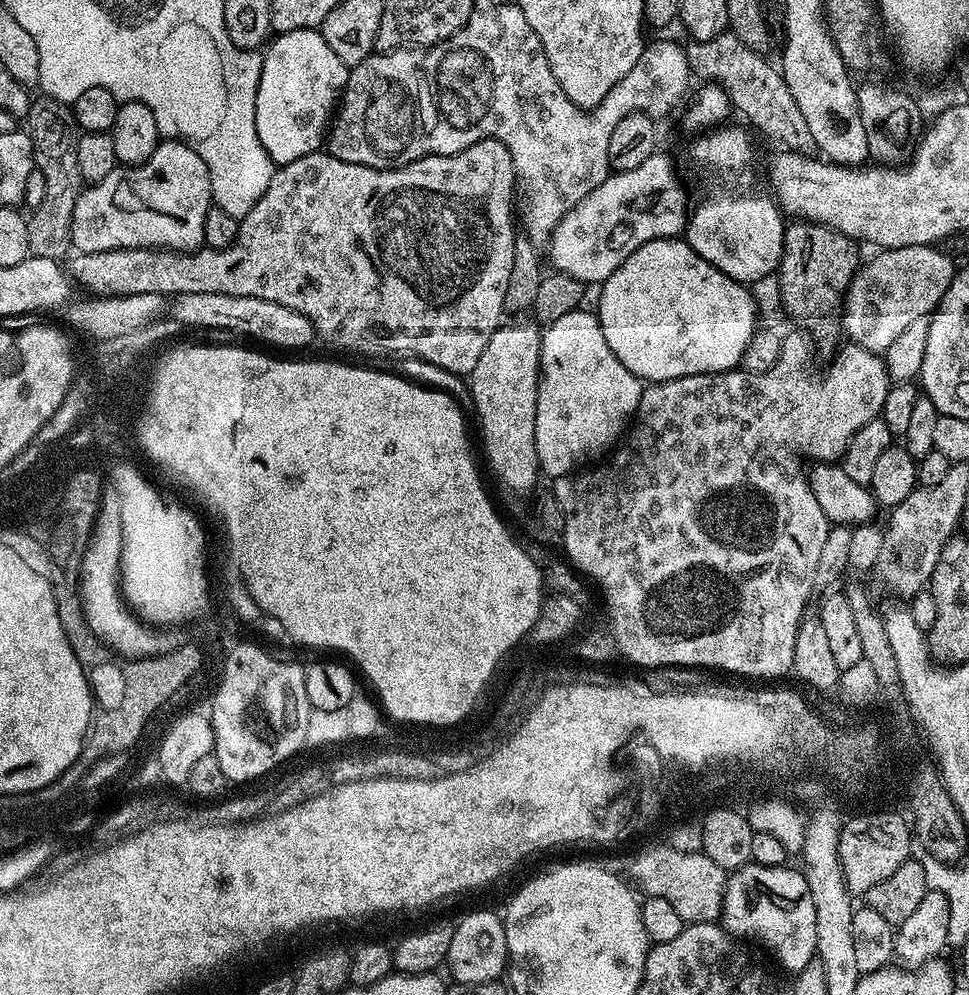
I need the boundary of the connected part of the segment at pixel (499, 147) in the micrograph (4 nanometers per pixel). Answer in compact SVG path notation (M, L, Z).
M479 140L469 148L449 156L424 154L413 160L416 160L413 164L404 164L401 168L351 164L342 162L342 158L334 158L327 150L317 150L289 164L279 165L273 171L270 186L266 186L266 194L254 202L250 214L239 217L237 236L226 249L204 246L190 252L174 252L163 248L111 248L105 252L80 250L67 261L66 271L79 287L81 284L88 291L85 293L98 298L134 294L158 294L165 298L171 294L226 294L262 298L305 316L312 324L313 333L336 348L361 352L364 356L413 356L416 360L425 360L444 372L453 372L464 378L474 370L491 335L502 324L500 316L505 313L504 295L506 286L510 286L510 270L514 270L514 242L518 235L517 229L512 229L512 194L514 198L516 171L510 150L506 150L506 146L497 140Z

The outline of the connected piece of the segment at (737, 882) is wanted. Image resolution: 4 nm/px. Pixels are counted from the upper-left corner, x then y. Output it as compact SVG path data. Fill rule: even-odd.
M747 862L741 865L739 868L733 868L727 873L726 879L724 881L724 886L722 889L722 895L720 897L720 914L718 917L719 923L726 931L729 932L731 936L737 938L743 938L745 936L748 940L757 940L764 948L769 948L770 951L776 955L776 960L785 968L789 974L795 974L803 970L807 964L813 963L814 953L816 950L816 926L815 923L808 922L808 924L803 924L802 921L796 920L796 912L800 912L803 908L806 908L806 897L808 895L808 879L804 877L803 871L796 870L796 872L787 872L787 867L778 864L757 864L755 862Z

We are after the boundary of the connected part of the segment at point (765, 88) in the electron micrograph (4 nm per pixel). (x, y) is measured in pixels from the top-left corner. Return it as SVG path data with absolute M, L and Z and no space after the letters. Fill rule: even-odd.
M732 32L713 39L691 41L685 52L691 73L723 87L729 96L731 107L740 112L768 139L778 142L779 147L795 151L803 156L819 155L817 143L807 127L806 118L798 108L794 96L786 86L783 73L766 60L761 53L750 50L743 39Z

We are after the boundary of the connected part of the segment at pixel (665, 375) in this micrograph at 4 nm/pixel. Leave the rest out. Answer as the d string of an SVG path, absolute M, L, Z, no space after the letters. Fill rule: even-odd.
M669 238L646 242L634 254L630 254L630 258L626 258L622 262L622 266L618 266L618 270L614 270L608 278L603 280L600 304L597 305L594 315L600 321L602 334L606 334L606 342L610 346L610 350L614 350L618 362L622 362L622 366L626 366L626 370L630 370L635 376L639 376L641 381L659 382L682 378L683 376L693 376L694 374L733 371L743 361L746 346L752 341L753 334L758 331L756 307L758 307L757 301L753 299L751 291L741 281L732 280L726 274L722 274L722 270L718 270L714 265L706 262L706 258L699 256L689 246L687 239Z

